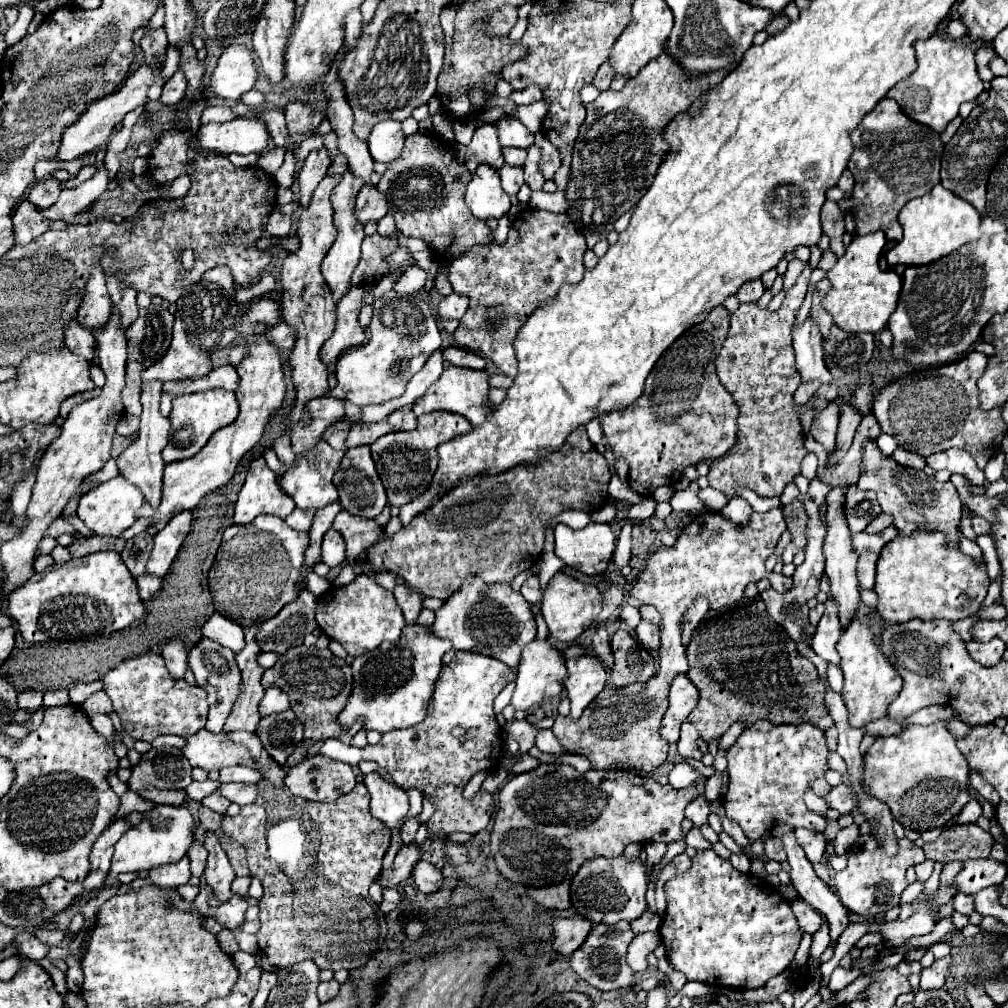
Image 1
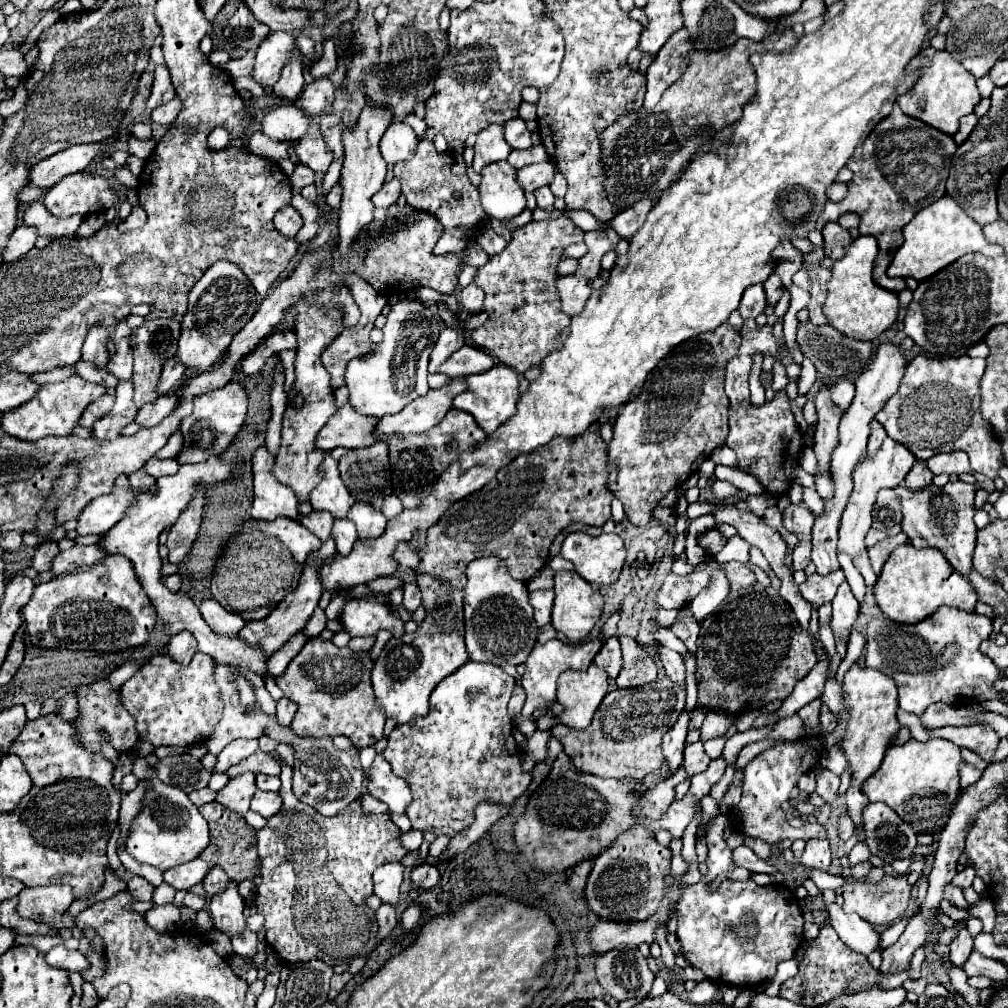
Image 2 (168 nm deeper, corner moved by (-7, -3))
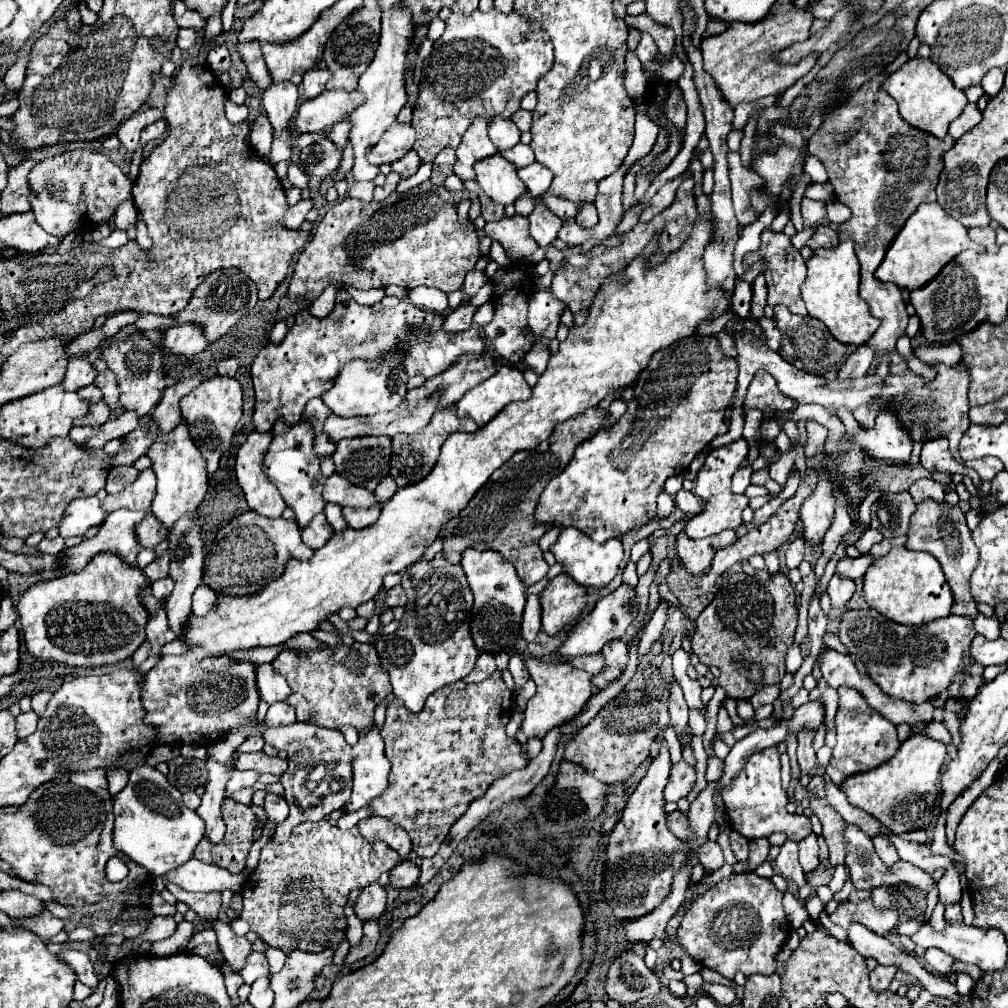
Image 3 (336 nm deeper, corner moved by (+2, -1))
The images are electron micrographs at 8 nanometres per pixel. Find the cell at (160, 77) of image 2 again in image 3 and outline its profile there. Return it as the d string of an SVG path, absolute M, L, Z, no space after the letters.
M151 107L143 113L137 113L135 117L123 121L123 125L119 127L117 131L117 137L119 141L129 149L129 151L135 151L139 147L139 133L141 129L145 129L147 125L151 125L153 119L161 119L163 117L163 111L157 109L157 107Z

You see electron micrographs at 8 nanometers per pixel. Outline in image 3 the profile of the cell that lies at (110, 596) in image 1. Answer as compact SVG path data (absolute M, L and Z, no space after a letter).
M99 553L77 573L35 583L17 605L29 653L69 667L125 661L145 641L149 613L139 597L149 585L147 581L141 569L127 565L113 553Z

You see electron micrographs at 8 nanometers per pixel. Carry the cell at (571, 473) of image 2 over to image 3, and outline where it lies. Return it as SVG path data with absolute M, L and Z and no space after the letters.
M599 407L587 409L585 413L559 423L553 435L541 441L535 449L519 451L503 467L499 467L485 483L485 487L481 487L479 493L471 499L467 509L463 509L459 517L453 517L441 529L441 537L445 541L443 553L447 555L447 559L451 563L459 563L461 553L469 547L479 551L493 549L499 551L503 559L517 569L517 575L525 585L533 585L541 581L549 565L545 563L543 551L537 545L541 535L547 531L547 527L537 525L533 517L539 495L543 493L549 479L553 479L563 467L567 467L567 463L573 459L575 447L607 425L605 419L611 419L607 409L599 409Z

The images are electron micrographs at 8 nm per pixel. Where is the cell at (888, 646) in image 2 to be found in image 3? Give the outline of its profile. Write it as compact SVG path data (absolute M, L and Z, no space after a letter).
M845 611L839 623L839 639L867 669L869 677L887 693L901 701L923 703L929 697L949 687L953 677L961 671L963 675L981 675L983 665L975 663L961 669L963 653L969 653L971 639L975 637L973 621L969 617L949 615L931 621L921 627L899 625L873 611Z

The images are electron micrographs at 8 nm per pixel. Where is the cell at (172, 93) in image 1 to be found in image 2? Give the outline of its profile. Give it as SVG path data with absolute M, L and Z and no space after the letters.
M174 97L172 101L168 101L168 103L164 103L162 107L156 107L156 109L152 111L152 121L154 121L154 123L162 123L162 125L170 125L170 123L178 117L180 109L182 109L180 97Z

